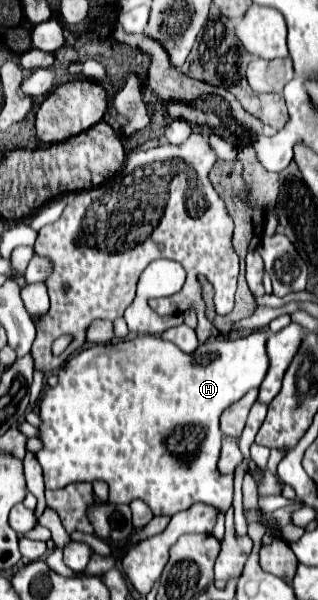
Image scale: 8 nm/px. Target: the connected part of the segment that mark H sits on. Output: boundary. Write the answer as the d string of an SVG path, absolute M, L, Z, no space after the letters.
M254 331L248 337L238 337L238 339L214 339L214 341L210 339L206 345L200 345L192 355L186 355L174 343L162 341L160 337L154 337L154 335L144 335L144 337L136 337L132 341L120 341L114 345L94 345L94 347L84 349L78 355L74 355L60 369L58 385L48 389L48 393L40 401L40 417L42 417L40 439L44 441L44 449L38 451L36 457L44 471L46 489L60 489L60 487L64 487L68 483L76 483L76 481L92 483L96 479L102 479L110 485L110 497L108 497L110 503L130 503L132 499L142 499L144 503L148 503L148 507L154 511L154 515L176 515L178 511L186 511L194 503L208 503L222 511L218 515L218 523L214 527L214 537L222 539L224 537L224 513L232 505L234 475L220 475L216 469L216 461L220 455L220 443L222 443L220 417L222 417L224 409L228 409L232 403L242 399L252 387L260 387L260 383L266 377L268 367L270 367L270 359L266 353L266 341L268 341L268 335L264 331Z

